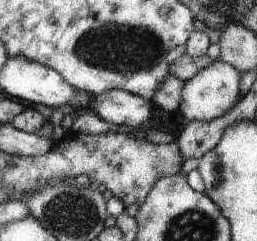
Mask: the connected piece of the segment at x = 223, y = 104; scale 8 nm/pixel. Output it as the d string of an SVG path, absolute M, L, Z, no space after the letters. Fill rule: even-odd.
M215 60L212 66L204 68L188 81L184 81L184 92L182 92L182 104L178 112L186 120L210 121L220 118L230 112L238 103L240 95L241 73L230 64Z

